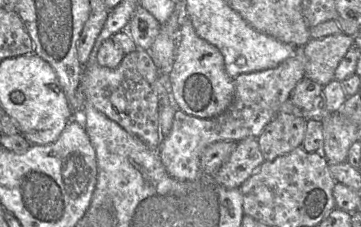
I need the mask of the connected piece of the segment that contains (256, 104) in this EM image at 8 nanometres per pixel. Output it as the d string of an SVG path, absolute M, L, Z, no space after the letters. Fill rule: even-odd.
M297 47L292 56L276 68L238 75L234 79L235 92L232 103L224 112L215 117L198 118L177 109L171 131L159 145L160 158L167 173L177 180L195 181L204 174L200 167L200 159L203 151L209 145L218 141L240 142L247 138L258 138L263 129L277 116L281 106L290 99L296 85L305 77L305 64L306 57L303 47Z

